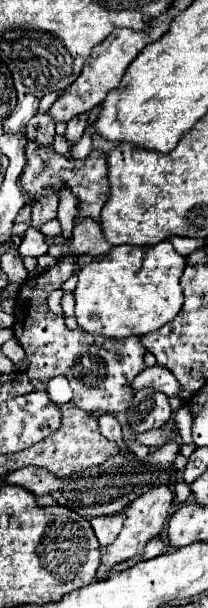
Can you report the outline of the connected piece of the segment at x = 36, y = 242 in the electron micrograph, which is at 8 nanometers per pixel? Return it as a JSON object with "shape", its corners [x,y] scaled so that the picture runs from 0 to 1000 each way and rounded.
{"shape":[[[135,373],[125,383],[115,383],[115,390],[106,390],[106,400],[96,400],[87,413],[96,413],[106,423],[125,423],[125,419],[144,419],[144,423],[192,423],[192,419],[212,419],[212,416],[231,413],[221,390],[212,390],[183,377]]]}

